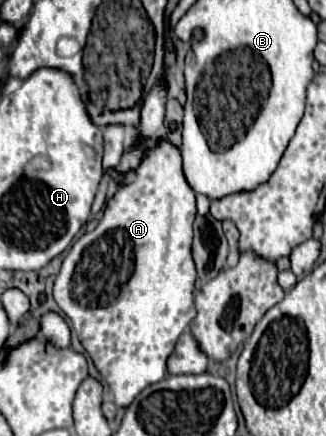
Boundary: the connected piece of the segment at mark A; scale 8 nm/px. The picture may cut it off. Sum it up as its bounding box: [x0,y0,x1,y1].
[54,140,196,408]

